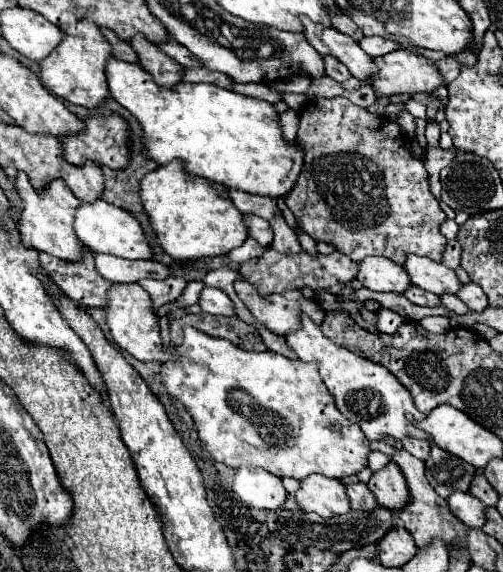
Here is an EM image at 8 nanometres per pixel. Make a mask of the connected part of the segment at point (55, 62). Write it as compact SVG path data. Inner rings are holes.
M79 21L77 25L79 25L79 35L65 35L57 45L57 49L49 53L49 57L41 59L39 63L41 83L55 97L61 97L69 103L83 107L97 107L109 95L103 71L105 71L105 61L111 57L111 49L97 25L85 21Z

